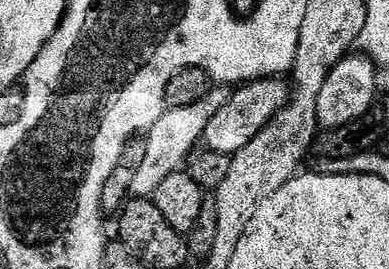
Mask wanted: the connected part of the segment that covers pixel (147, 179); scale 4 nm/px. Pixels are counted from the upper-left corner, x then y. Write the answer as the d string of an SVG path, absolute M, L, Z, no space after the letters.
M212 88L207 92L207 96L203 100L198 100L196 104L190 104L185 108L168 108L159 116L159 120L153 122L153 126L143 138L147 144L147 152L144 163L136 173L132 197L152 199L155 188L159 188L159 184L163 184L167 176L186 169L190 154L198 149L199 143L205 137L207 124L211 124L215 112L219 112L219 108L227 104L230 91L225 88L220 89Z

